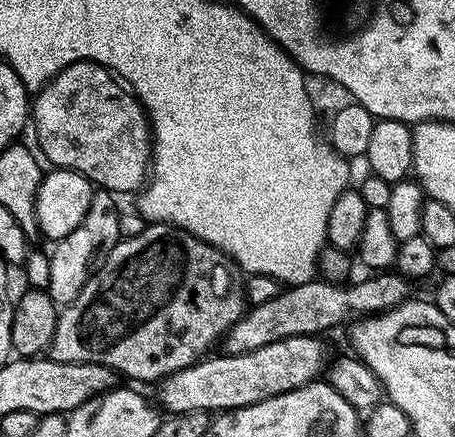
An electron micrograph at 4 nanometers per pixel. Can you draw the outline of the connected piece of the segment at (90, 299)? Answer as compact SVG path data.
M148 223L143 233L137 234L136 237L120 239L119 245L91 273L89 282L85 282L81 294L77 294L77 298L73 298L73 302L66 304L60 311L57 330L53 334L53 342L49 349L50 359L57 362L69 362L70 364L109 366L120 377L128 376L131 380L152 380L152 382L158 382L164 376L173 374L177 370L185 370L195 361L204 359L214 349L211 347L214 344L216 347L226 336L229 329L243 316L245 311L245 284L241 276L239 280L238 275L240 276L240 273L237 271L236 265L212 244L207 244L201 238L197 238L180 228L175 228L171 224Z

